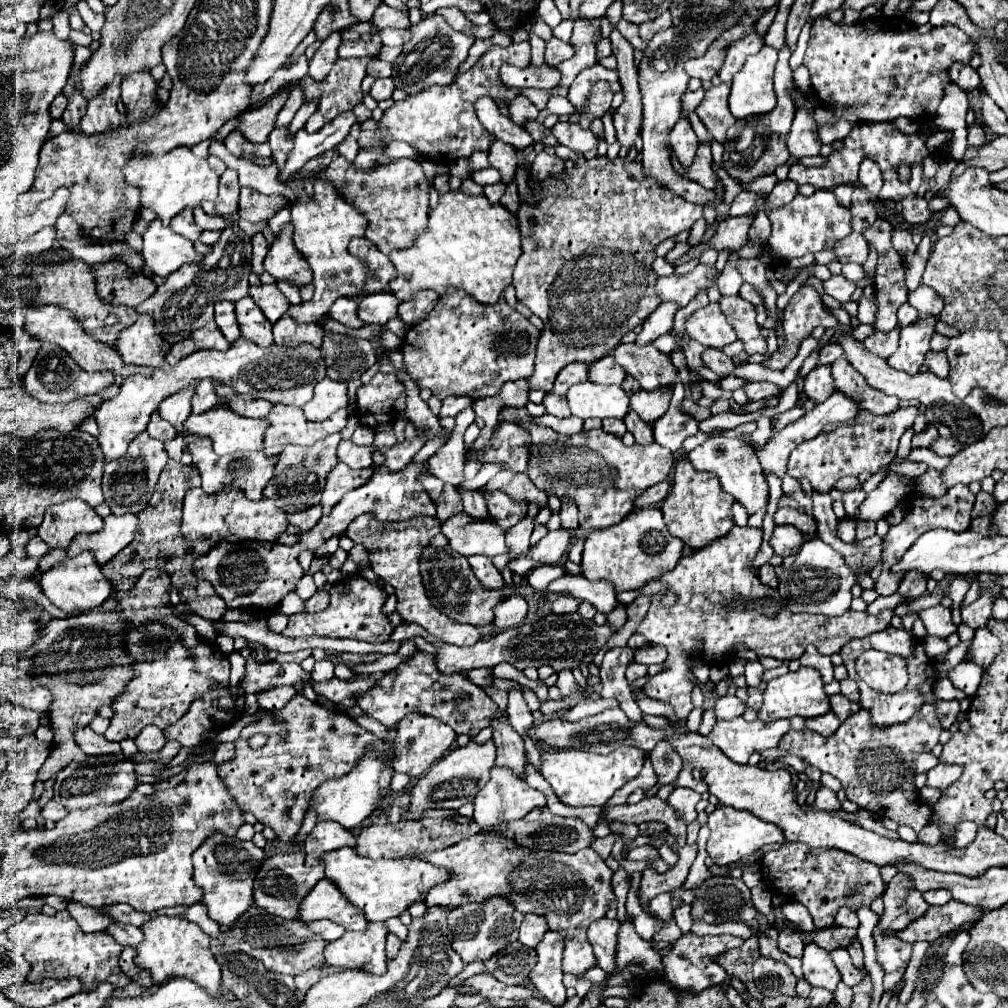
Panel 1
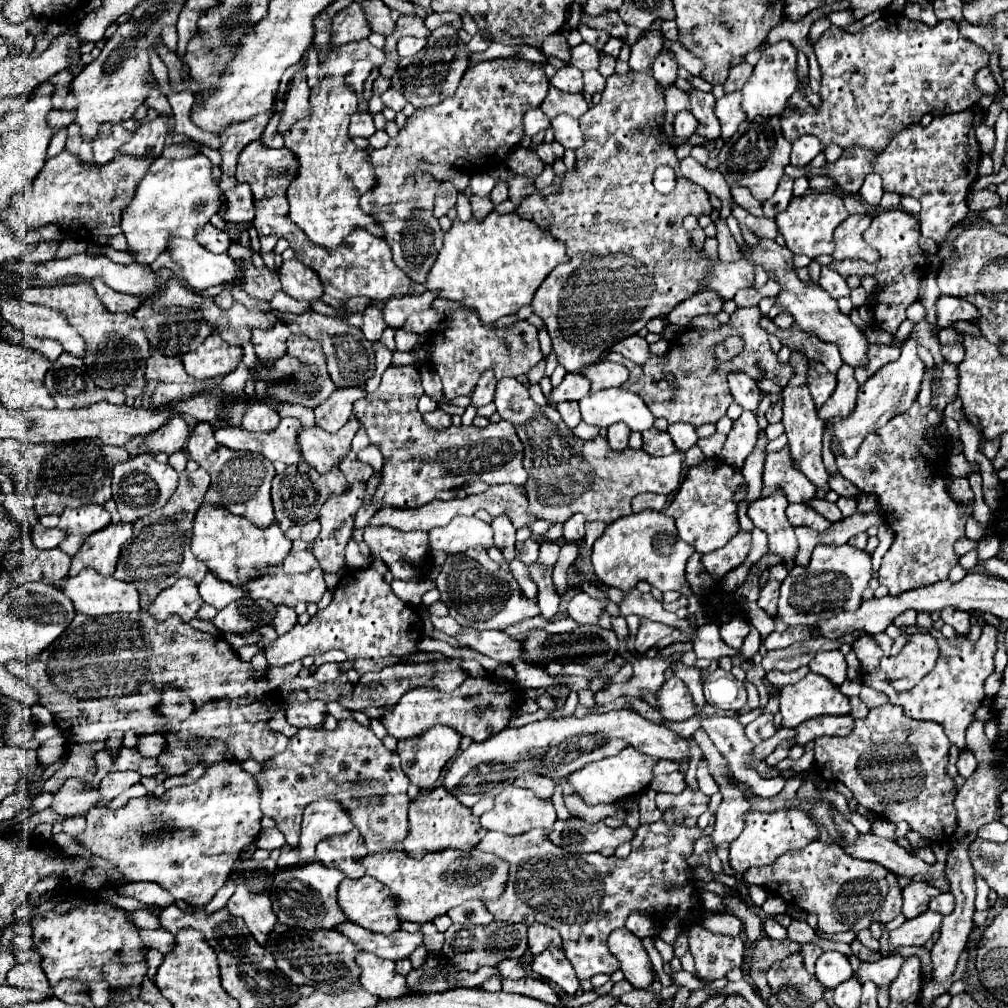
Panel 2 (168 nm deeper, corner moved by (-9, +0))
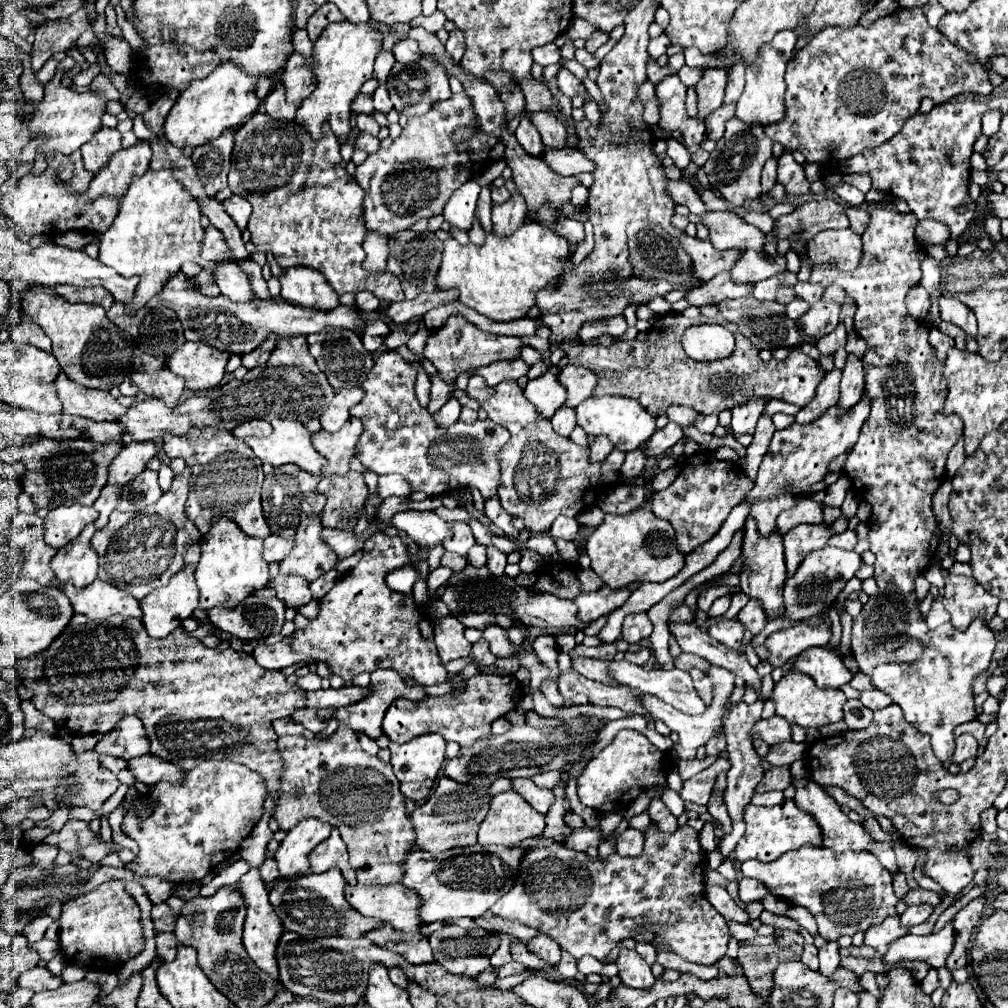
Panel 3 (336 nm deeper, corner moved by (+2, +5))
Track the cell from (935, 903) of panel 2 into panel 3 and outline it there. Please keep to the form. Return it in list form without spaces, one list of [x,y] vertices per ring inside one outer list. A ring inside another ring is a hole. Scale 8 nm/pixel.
[[[932,905],[908,907],[908,909],[902,913],[900,923],[908,925],[908,927],[912,927],[912,925],[916,925],[916,923],[924,923],[924,921],[926,921],[926,919],[932,915],[932,911],[934,911],[934,907],[932,907]]]

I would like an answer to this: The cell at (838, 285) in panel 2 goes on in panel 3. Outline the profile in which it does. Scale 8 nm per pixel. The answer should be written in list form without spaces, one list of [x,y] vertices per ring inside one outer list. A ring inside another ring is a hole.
[[[798,281],[794,285],[794,289],[808,303],[816,303],[822,297],[822,293],[824,293],[824,287],[820,283],[812,283],[812,281]]]

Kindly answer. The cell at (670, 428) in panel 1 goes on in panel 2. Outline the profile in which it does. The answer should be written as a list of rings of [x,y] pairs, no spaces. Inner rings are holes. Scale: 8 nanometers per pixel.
[[[681,422],[679,424],[671,424],[667,432],[673,438],[677,450],[681,450],[681,452],[687,452],[697,442],[695,426],[691,426],[691,424],[681,424]]]

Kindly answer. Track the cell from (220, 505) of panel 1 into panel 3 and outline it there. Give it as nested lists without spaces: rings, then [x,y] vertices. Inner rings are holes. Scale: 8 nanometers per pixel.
[[[212,517],[210,531],[200,543],[200,563],[196,567],[196,583],[200,589],[200,607],[210,611],[214,605],[234,607],[244,601],[254,589],[268,585],[268,563],[262,557],[262,541],[244,535],[244,531],[226,517]]]

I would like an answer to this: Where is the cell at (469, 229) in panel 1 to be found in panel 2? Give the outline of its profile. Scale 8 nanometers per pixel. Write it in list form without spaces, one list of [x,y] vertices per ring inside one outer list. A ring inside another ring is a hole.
[[[491,212],[483,222],[477,222],[475,218],[471,218],[469,222],[459,222],[459,220],[453,222],[451,230],[445,232],[443,250],[439,252],[435,268],[431,268],[431,278],[427,278],[425,288],[439,292],[439,298],[453,300],[453,302],[475,308],[483,324],[493,324],[501,316],[517,314],[519,308],[531,304],[541,282],[551,274],[555,266],[563,262],[569,262],[565,244],[553,238],[551,232],[541,230],[531,220],[519,218],[515,212],[505,214],[505,216]]]

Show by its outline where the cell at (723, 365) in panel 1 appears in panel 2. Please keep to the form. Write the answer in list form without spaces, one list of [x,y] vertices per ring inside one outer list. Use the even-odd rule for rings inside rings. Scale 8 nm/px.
[[[739,372],[739,374],[729,374],[729,386],[731,386],[731,394],[733,394],[735,402],[743,410],[757,414],[759,402],[763,400],[761,388],[757,386],[757,382],[753,378],[747,378],[747,374]]]

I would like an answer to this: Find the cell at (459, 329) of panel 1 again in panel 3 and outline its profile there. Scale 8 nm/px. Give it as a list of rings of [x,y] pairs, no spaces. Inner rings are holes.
[[[450,315],[442,327],[438,327],[430,333],[426,349],[424,349],[424,357],[436,367],[436,371],[440,373],[440,377],[444,377],[444,381],[448,381],[448,385],[454,385],[454,381],[460,373],[466,373],[466,371],[482,367],[482,365],[490,365],[494,361],[518,359],[520,351],[522,351],[522,341],[518,337],[486,333],[486,331],[480,331],[478,327],[474,327],[462,315]]]

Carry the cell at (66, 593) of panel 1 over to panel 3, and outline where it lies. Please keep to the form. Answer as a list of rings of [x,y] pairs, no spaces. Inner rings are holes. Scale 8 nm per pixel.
[[[96,579],[84,589],[76,589],[72,583],[66,583],[64,593],[72,601],[76,613],[82,613],[96,621],[104,621],[116,613],[124,617],[142,617],[140,603],[128,591],[114,587],[102,579]]]

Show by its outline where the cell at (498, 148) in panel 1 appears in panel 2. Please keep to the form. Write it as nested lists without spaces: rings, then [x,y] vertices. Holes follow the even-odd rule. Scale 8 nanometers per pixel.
[[[513,174],[513,178],[509,180],[509,200],[519,206],[523,202],[523,198],[527,198],[531,194],[531,190],[535,190],[533,182],[527,180],[525,176]]]

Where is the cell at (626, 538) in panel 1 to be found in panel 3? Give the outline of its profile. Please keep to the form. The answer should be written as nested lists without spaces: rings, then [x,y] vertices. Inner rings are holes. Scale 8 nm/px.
[[[644,507],[626,515],[606,515],[602,525],[586,541],[586,555],[592,559],[592,569],[596,575],[612,589],[622,589],[634,581],[662,583],[684,567],[684,557],[670,541],[672,535],[672,525],[664,519],[658,519]],[[660,531],[666,535],[662,537]]]

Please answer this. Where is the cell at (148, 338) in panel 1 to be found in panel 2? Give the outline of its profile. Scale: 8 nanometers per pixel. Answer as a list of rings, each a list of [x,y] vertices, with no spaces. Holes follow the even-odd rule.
[[[151,350],[151,358],[147,358],[145,378],[149,382],[193,382],[183,370],[181,356],[163,356],[157,350]]]

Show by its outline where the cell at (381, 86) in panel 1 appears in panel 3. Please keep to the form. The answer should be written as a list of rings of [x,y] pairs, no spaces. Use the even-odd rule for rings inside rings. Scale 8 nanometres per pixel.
[[[380,85],[376,91],[374,91],[374,109],[380,111],[380,113],[388,113],[392,109],[392,101],[388,97],[388,89],[386,85]]]

